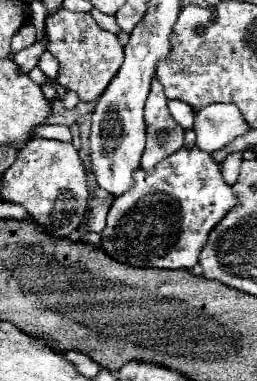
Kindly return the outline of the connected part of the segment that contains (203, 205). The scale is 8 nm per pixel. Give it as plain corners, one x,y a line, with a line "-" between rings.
198,146
180,148
178,152
164,158
152,174
142,172
140,168
134,172
136,184
124,196
116,198
108,212
108,224
102,230
100,248
106,250
118,262
130,266
144,268
186,268
190,270
204,248
210,230
218,224
222,216
236,204
236,194
232,186
224,180
220,164
212,158
212,154
202,152

